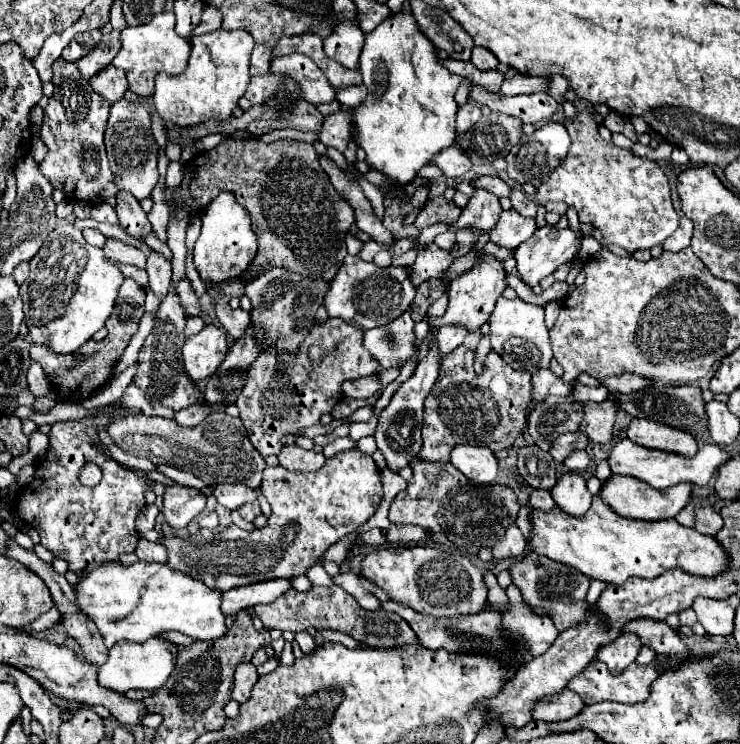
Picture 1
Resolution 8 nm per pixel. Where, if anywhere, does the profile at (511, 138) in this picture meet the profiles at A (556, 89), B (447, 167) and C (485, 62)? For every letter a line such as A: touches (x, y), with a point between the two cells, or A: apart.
A: apart
B: touches (464, 152)
C: apart

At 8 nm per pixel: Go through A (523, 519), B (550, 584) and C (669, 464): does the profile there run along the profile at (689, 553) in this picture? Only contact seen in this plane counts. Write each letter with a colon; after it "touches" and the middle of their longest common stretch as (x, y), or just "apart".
A: touches (530, 525)
B: touches (563, 564)
C: apart

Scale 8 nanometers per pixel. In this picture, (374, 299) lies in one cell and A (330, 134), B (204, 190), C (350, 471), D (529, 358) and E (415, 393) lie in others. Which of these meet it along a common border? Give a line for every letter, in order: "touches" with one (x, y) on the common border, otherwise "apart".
A: apart
B: touches (338, 268)
C: apart
D: apart
E: apart

